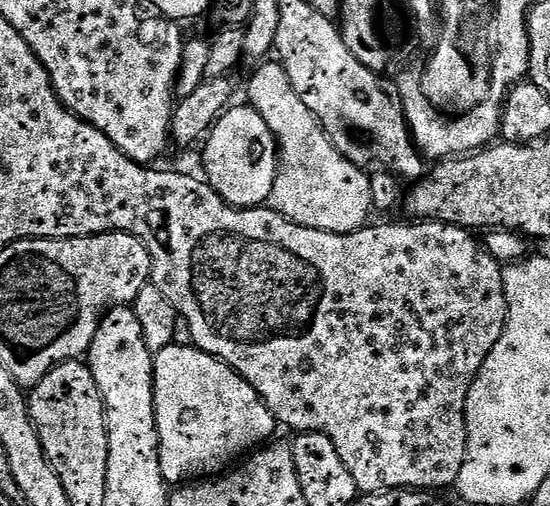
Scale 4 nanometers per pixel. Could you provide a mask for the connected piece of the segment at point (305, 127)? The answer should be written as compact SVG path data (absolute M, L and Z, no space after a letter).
M265 61L255 68L252 80L248 83L247 102L266 121L276 140L278 148L278 170L267 206L277 211L282 217L310 229L322 229L326 233L354 233L369 222L368 214L373 214L372 180L367 170L356 167L328 139L316 115L302 105L302 97L294 93L290 77L283 63Z

